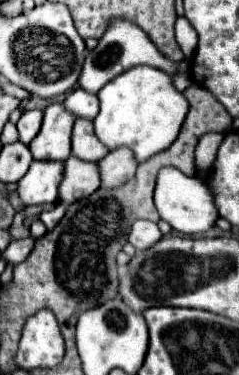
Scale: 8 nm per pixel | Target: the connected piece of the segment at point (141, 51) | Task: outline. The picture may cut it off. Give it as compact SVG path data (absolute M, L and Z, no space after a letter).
M114 19L108 23L108 29L104 31L104 35L100 37L96 49L88 51L86 55L86 63L84 63L84 69L82 69L82 75L78 79L80 87L82 89L88 89L92 93L98 93L108 81L112 81L114 77L118 77L120 73L136 67L136 65L150 65L150 67L158 67L158 69L164 69L166 73L184 73L190 69L190 61L184 59L180 63L176 61L168 61L168 57L164 57L158 47L148 39L148 35L138 27L134 25L132 21L126 21L126 19Z

